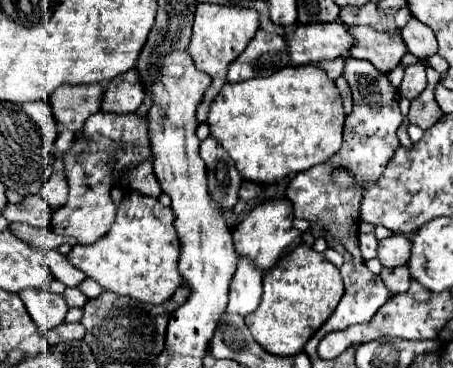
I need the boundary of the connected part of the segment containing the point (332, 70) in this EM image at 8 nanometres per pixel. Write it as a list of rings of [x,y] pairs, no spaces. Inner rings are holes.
[[[327,60],[327,62],[317,62],[315,66],[317,66],[317,68],[321,68],[323,72],[327,72],[327,76],[329,76],[331,80],[335,80],[335,78],[339,78],[339,76],[341,76],[343,60],[335,60],[335,62],[331,62],[331,60]]]

